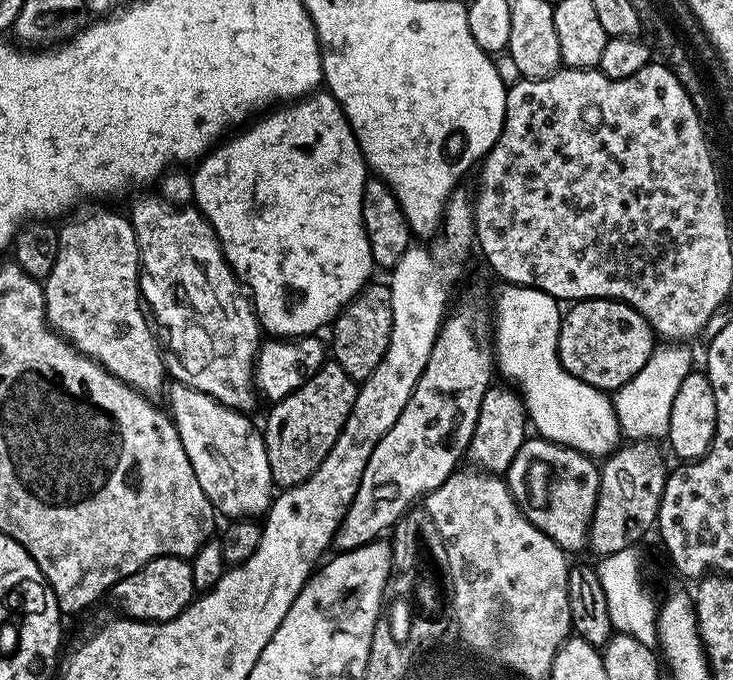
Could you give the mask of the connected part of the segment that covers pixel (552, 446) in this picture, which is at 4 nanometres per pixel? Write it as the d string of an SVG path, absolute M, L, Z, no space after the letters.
M543 438L525 439L524 445L514 454L514 462L510 462L506 473L506 483L514 502L522 510L522 514L535 528L542 530L559 546L565 554L585 551L588 542L588 528L592 524L592 515L600 493L600 468L593 457L586 456L577 448L565 448L552 440Z

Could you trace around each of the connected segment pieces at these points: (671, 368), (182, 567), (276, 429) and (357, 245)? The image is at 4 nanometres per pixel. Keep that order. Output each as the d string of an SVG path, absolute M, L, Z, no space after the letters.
M664 342L653 347L650 358L630 382L615 389L614 407L616 420L620 423L621 433L629 441L647 440L656 442L667 437L670 426L670 410L674 410L674 398L678 395L678 386L694 371L692 352L684 342Z
M159 556L134 574L127 576L125 580L113 584L110 596L113 596L128 611L125 613L131 619L161 624L173 620L178 614L186 611L197 592L194 586L194 570L185 557Z
M325 362L301 388L269 407L272 409L268 412L268 421L262 424L262 431L273 485L292 488L314 474L344 429L357 391L357 381L351 380L342 366Z
M327 90L317 91L287 106L277 107L261 115L257 120L260 121L253 128L245 127L243 129L245 132L241 136L236 136L233 140L225 139L195 165L196 172L191 173L194 182L194 204L200 215L208 220L208 225L216 231L216 237L220 240L220 249L224 251L228 265L232 267L237 280L245 289L250 290L250 299L255 307L256 318L260 321L261 329L272 338L311 336L319 333L321 331L319 328L323 324L331 325L340 315L340 311L362 291L365 284L373 279L374 265L370 254L370 242L364 233L362 218L362 194L366 179L364 156L360 153L356 136L352 133L342 106Z

